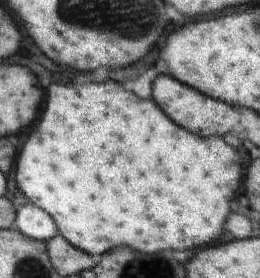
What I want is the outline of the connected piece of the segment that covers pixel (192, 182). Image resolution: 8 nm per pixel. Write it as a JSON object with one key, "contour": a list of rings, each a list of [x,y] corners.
{"contour":[[[114,80],[106,83],[88,83],[88,85],[50,85],[48,91],[48,115],[46,109],[40,115],[42,119],[30,133],[28,141],[24,143],[22,151],[16,157],[16,179],[18,187],[28,199],[29,203],[43,210],[54,222],[59,230],[59,235],[66,239],[73,247],[84,251],[87,255],[99,257],[108,251],[120,247],[130,247],[140,253],[158,253],[158,251],[184,251],[184,249],[198,249],[206,247],[208,241],[216,241],[222,235],[222,227],[226,217],[230,215],[230,201],[234,199],[234,193],[239,189],[240,177],[242,177],[242,159],[236,149],[230,147],[223,139],[208,137],[202,139],[198,135],[188,133],[186,129],[178,127],[174,121],[170,121],[150,97],[140,99],[132,91],[122,89]]]}

